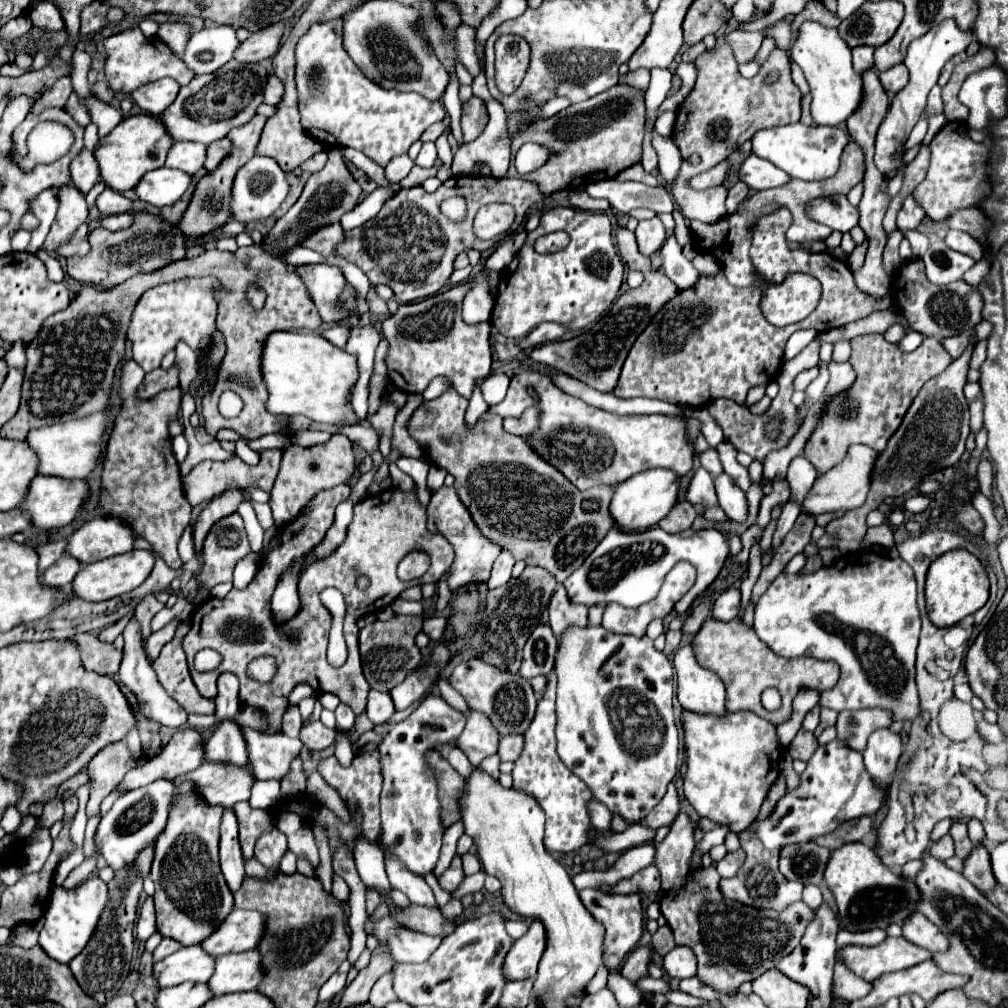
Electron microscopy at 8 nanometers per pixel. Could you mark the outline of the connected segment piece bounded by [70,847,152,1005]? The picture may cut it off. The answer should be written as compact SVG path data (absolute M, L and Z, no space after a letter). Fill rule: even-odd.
M152 847L142 851L142 855L138 855L138 863L134 863L134 867L126 867L126 871L116 871L116 877L108 883L110 907L106 907L106 915L100 919L98 931L94 931L94 939L90 939L82 955L70 961L70 969L82 991L100 1005L110 1001L122 987L124 979L130 975L132 923L136 919L136 905L142 893L142 879L148 875L150 863L152 863Z

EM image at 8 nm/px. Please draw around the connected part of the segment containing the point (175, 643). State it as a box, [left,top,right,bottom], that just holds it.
[154,621,214,715]

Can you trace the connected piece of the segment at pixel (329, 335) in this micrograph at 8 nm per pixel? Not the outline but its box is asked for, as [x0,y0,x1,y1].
[322,325,350,347]

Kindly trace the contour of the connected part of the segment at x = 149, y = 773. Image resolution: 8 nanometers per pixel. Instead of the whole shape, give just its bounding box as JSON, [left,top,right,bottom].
[120,729,206,789]

